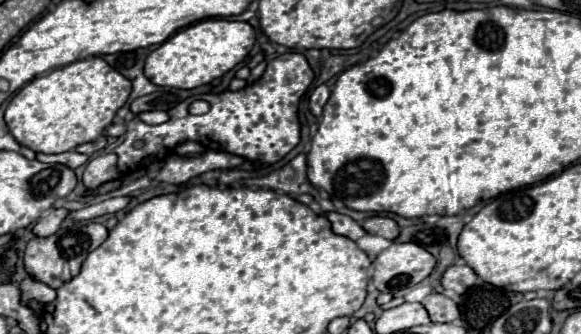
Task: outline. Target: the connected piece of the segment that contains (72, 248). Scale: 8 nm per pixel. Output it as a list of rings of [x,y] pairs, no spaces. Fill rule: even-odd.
[[[88,222],[88,224],[74,224],[72,228],[64,230],[60,228],[56,234],[46,236],[46,238],[32,238],[26,244],[26,252],[24,252],[24,268],[26,272],[38,280],[48,284],[50,288],[58,290],[64,282],[68,282],[70,278],[74,278],[80,272],[80,266],[84,262],[84,258],[96,250],[104,240],[108,238],[108,230],[98,224],[98,222]]]

